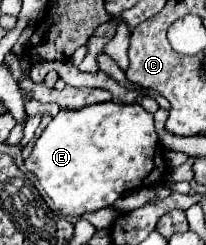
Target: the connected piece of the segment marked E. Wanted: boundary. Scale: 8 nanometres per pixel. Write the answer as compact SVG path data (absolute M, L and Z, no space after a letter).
M101 102L81 110L61 110L35 140L31 156L25 160L29 172L33 172L43 186L45 194L53 200L55 208L63 216L83 216L85 212L111 206L123 192L137 190L143 186L165 186L171 192L189 192L189 182L171 182L163 146L153 126L153 114L139 104L115 104Z

